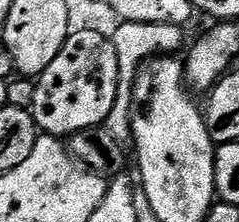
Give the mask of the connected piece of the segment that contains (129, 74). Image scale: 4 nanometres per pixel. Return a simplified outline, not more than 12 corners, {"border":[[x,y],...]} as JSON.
{"border":[[122,21],[111,39],[119,86],[103,127],[132,141],[134,82],[146,61],[178,53],[177,24]]}

